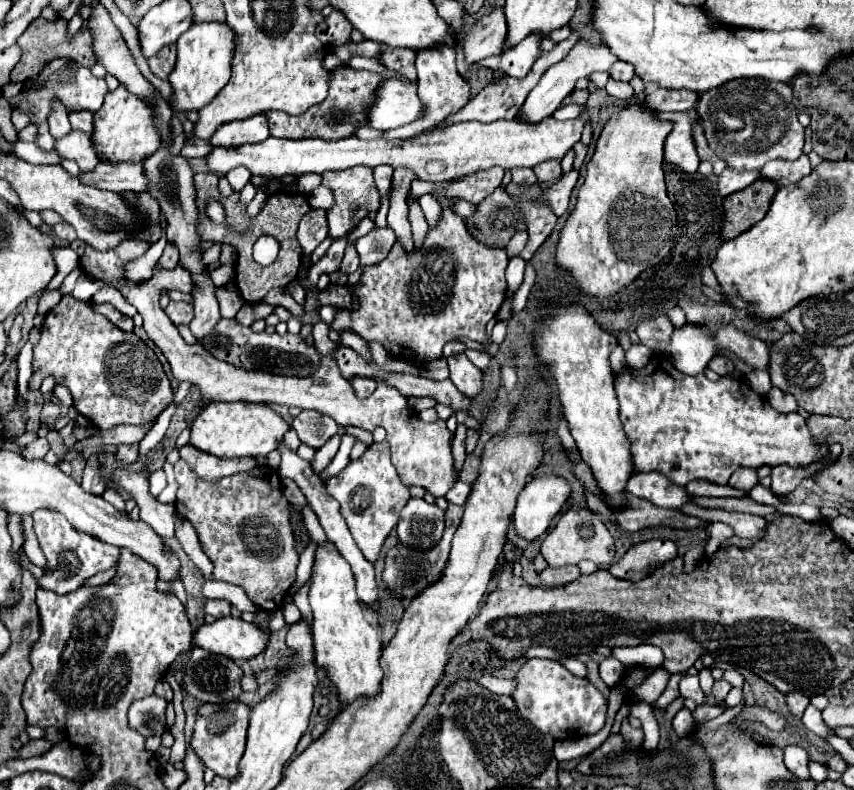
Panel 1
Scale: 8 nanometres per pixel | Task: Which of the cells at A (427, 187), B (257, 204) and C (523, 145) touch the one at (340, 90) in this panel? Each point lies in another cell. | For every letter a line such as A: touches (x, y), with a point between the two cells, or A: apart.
A: apart
B: apart
C: touches (312, 138)

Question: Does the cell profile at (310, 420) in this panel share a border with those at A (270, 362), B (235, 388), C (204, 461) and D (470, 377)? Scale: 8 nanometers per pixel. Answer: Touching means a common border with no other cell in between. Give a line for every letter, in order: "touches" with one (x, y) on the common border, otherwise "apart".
A: apart
B: touches (325, 414)
C: apart
D: apart

